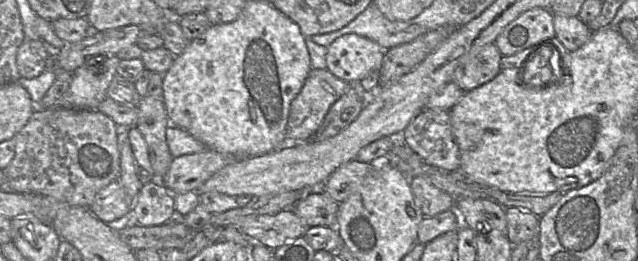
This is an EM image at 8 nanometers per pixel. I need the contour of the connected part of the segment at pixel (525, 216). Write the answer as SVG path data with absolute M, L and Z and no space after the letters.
M517 207L505 208L506 236L512 245L518 245L539 235L540 216Z

